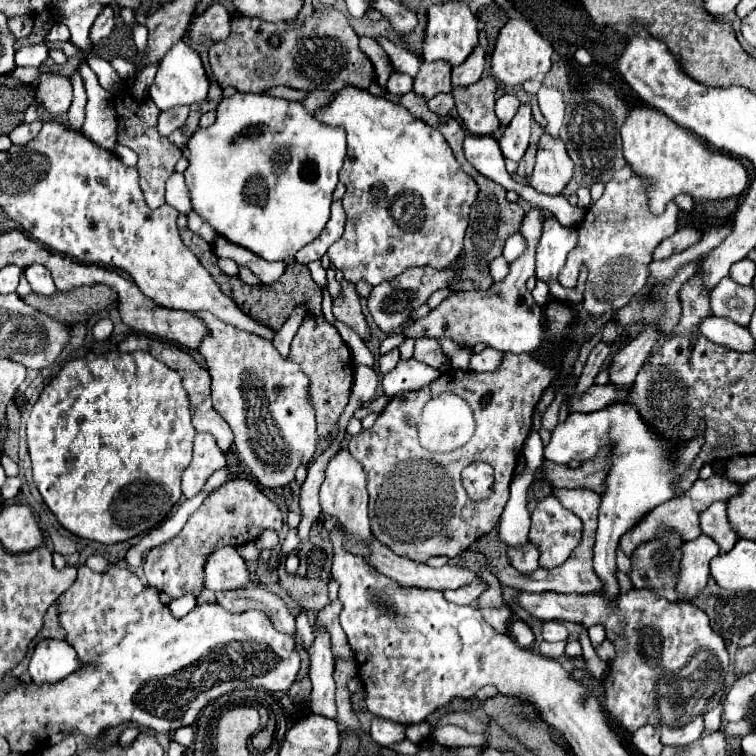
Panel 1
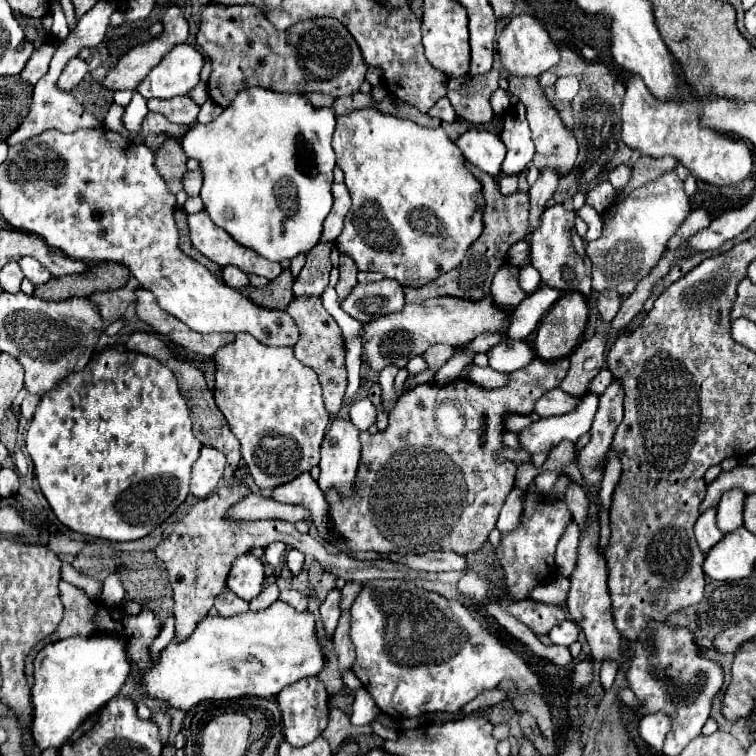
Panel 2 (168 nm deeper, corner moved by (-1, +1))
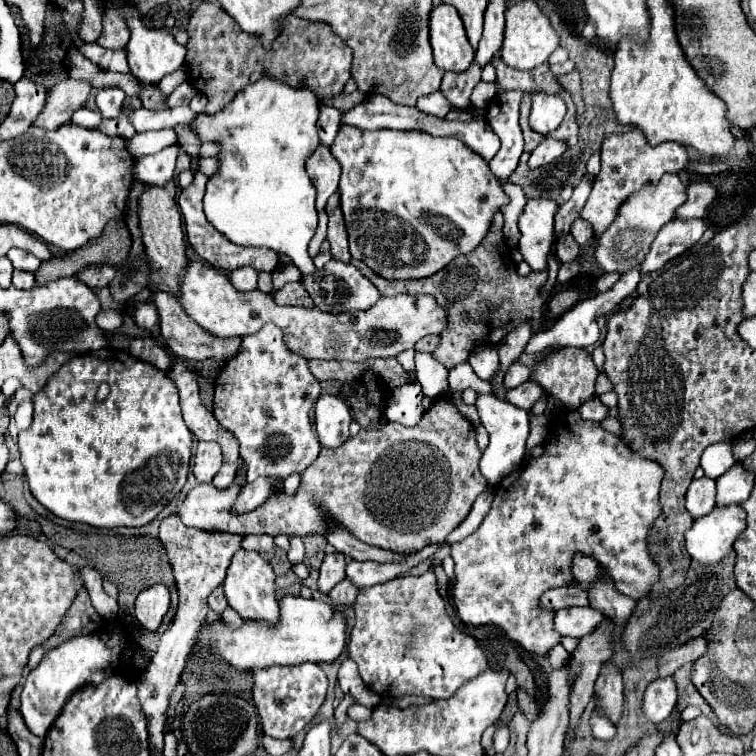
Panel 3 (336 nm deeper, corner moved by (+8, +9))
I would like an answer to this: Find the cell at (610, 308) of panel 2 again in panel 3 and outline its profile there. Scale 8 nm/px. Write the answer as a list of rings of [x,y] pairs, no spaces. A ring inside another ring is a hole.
[[[605,273],[605,275],[601,275],[599,281],[597,281],[597,291],[599,291],[599,293],[609,291],[609,289],[615,285],[617,279],[619,279],[619,273]]]

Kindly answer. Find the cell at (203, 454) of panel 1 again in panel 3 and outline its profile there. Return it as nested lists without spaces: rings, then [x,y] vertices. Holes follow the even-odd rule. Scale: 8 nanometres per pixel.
[[[199,441],[197,445],[197,457],[193,465],[193,475],[199,483],[211,483],[211,479],[217,475],[223,461],[221,447],[213,441]]]

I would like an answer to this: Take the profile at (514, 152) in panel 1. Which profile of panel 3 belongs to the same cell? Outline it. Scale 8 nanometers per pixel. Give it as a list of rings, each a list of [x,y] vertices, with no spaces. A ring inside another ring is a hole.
[[[499,91],[487,111],[487,121],[501,139],[501,149],[489,161],[489,169],[501,181],[505,181],[515,171],[523,153],[523,135],[519,127],[521,97],[521,91]]]

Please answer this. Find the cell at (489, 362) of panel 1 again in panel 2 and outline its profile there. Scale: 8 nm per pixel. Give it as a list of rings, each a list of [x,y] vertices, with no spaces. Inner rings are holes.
[[[502,339],[498,345],[494,345],[488,351],[488,367],[500,373],[512,373],[522,369],[526,363],[532,361],[534,351],[528,347],[526,341],[512,341],[512,339]]]

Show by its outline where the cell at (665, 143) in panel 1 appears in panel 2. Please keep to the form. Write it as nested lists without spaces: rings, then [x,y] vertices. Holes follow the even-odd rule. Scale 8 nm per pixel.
[[[630,77],[622,99],[622,141],[648,157],[676,157],[694,177],[716,187],[738,185],[752,171],[752,149],[748,143],[702,127],[698,123],[698,109],[692,101],[684,105],[656,101],[640,77]]]

